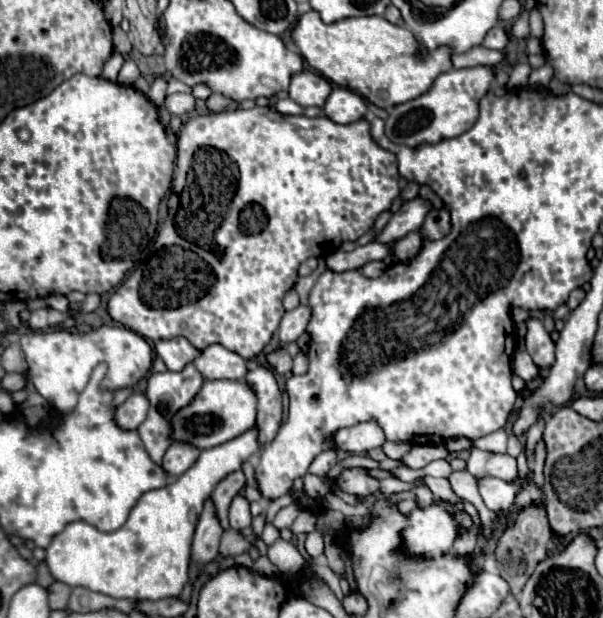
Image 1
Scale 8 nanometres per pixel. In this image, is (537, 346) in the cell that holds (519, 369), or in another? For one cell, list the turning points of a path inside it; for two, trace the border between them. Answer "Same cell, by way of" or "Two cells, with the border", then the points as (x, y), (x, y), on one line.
Two cells, with the border (526, 351), (528, 351), (528, 354), (530, 354), (532, 360), (534, 360), (534, 362), (538, 365), (538, 368), (542, 371), (542, 373)

